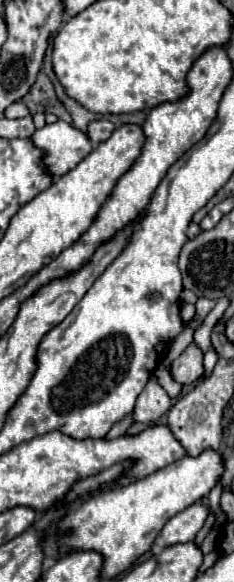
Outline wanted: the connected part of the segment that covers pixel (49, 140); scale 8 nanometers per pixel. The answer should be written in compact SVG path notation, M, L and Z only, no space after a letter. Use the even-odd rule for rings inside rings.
M64 120L36 130L32 134L32 142L46 152L44 166L52 176L66 174L92 152L88 136Z

